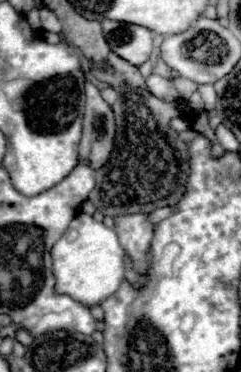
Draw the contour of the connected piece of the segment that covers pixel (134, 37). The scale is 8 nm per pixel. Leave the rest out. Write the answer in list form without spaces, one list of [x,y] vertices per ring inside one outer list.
[[[103,20],[103,34],[109,44],[109,48],[121,56],[123,60],[141,66],[153,48],[153,32],[135,26],[135,24],[123,24],[123,22],[113,22],[113,20]]]

